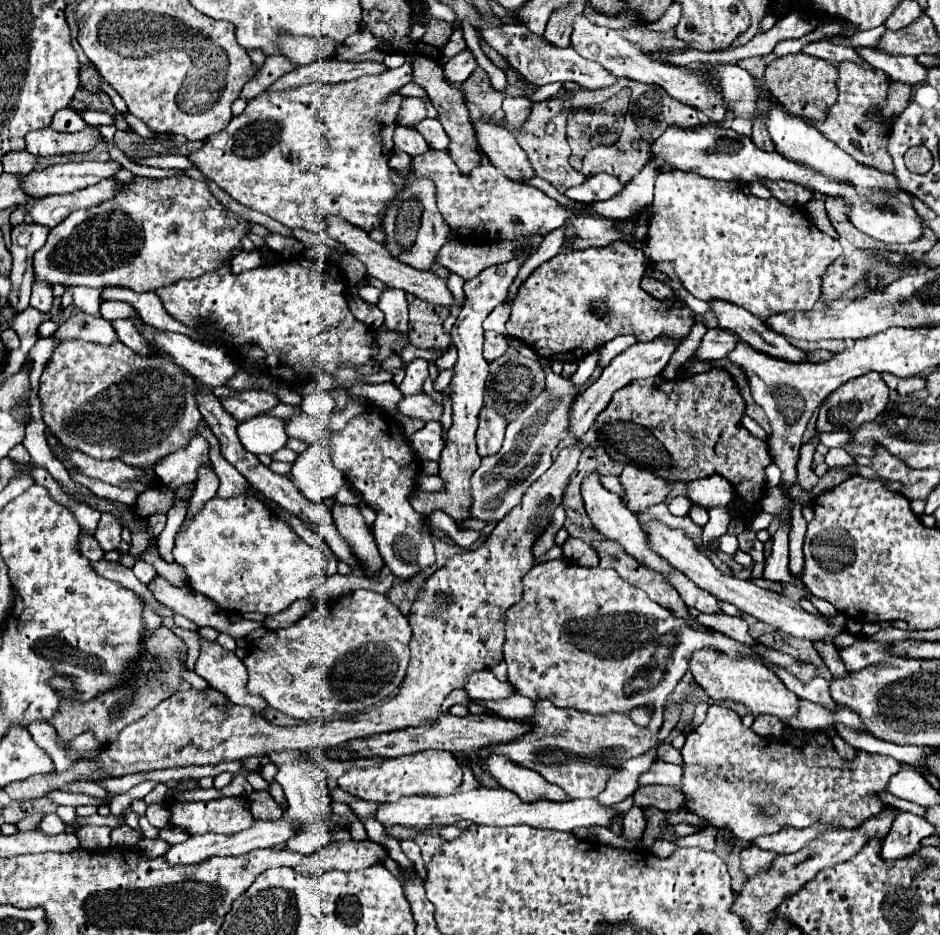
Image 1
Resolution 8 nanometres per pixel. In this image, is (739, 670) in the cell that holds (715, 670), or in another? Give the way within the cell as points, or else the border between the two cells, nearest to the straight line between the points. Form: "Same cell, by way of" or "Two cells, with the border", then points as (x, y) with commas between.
Same cell, by way of (727, 670)

